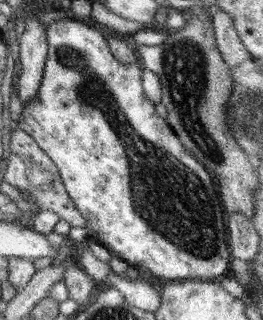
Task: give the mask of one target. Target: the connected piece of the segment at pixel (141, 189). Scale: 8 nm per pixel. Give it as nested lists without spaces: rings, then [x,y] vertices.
[[[74,16],[55,20],[46,27],[48,39],[48,58],[44,65],[44,74],[39,84],[36,100],[27,102],[21,112],[18,128],[30,134],[33,140],[45,151],[59,169],[59,176],[65,185],[68,195],[83,218],[87,219],[87,238],[94,238],[109,249],[111,254],[117,255],[136,269],[143,266],[150,270],[153,276],[163,280],[189,280],[216,281],[230,271],[231,253],[227,244],[227,226],[223,222],[225,216],[224,206],[219,202],[219,194],[213,188],[213,178],[205,170],[205,166],[183,146],[179,137],[155,109],[155,104],[149,101],[142,87],[142,71],[139,63],[123,65],[119,63],[109,49],[107,36],[96,26],[87,21],[79,20]]]

